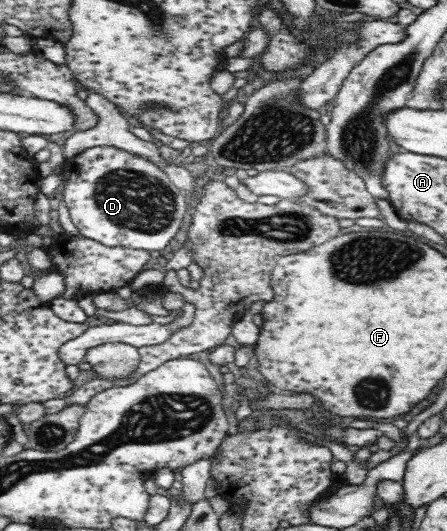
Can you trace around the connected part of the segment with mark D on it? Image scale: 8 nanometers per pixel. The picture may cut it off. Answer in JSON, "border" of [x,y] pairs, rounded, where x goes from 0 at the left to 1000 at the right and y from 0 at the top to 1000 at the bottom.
{"border":[[[206,275],[150,299],[141,375],[179,443],[235,460],[362,471],[403,431],[421,384],[376,330],[324,296],[257,275]]]}

